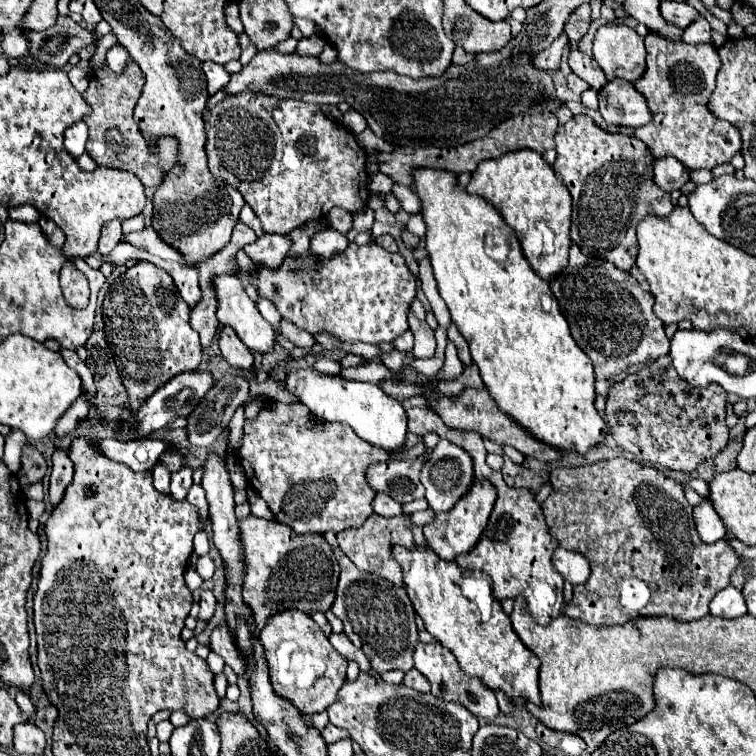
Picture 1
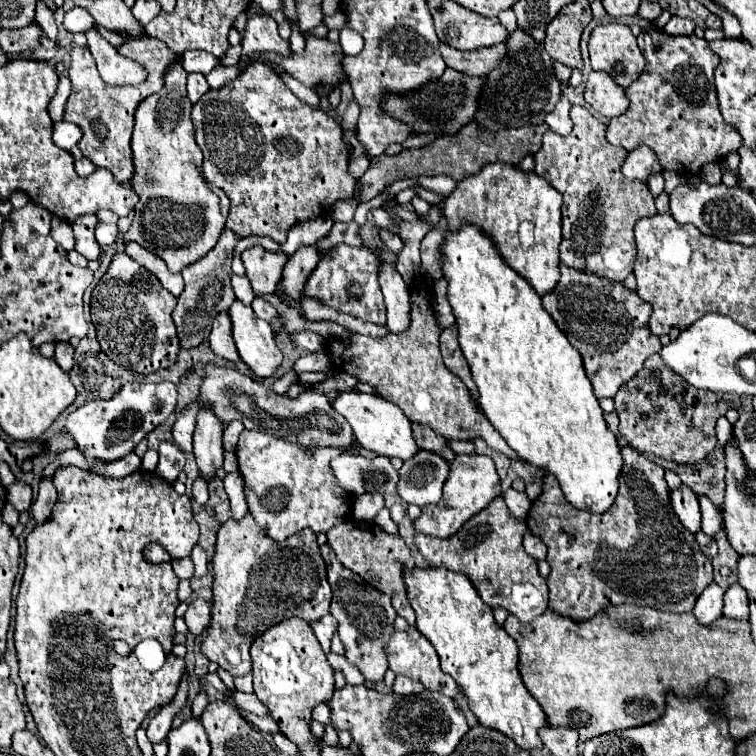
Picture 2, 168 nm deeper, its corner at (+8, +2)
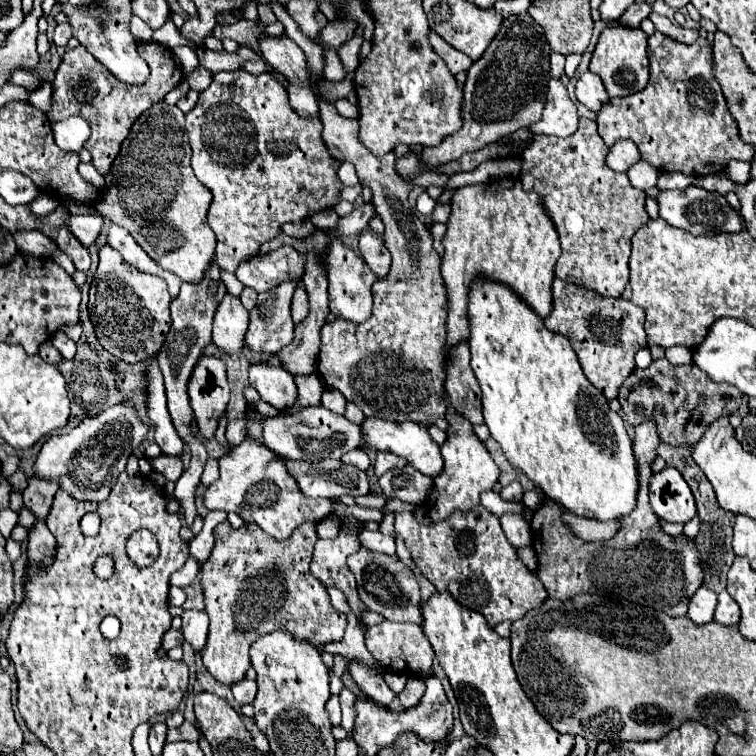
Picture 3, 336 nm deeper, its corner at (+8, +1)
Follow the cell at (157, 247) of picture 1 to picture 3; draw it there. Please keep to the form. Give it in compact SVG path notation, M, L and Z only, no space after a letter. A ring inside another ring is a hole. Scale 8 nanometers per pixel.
M70 215L66 219L66 227L84 247L90 247L102 229L102 217L100 215Z

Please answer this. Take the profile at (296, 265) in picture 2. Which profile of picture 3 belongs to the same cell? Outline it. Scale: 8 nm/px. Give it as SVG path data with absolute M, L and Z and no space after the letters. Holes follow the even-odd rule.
M286 281L272 291L258 293L256 307L250 311L250 327L244 337L244 347L254 353L278 353L294 339L294 323L290 317L290 301L296 289L296 281Z

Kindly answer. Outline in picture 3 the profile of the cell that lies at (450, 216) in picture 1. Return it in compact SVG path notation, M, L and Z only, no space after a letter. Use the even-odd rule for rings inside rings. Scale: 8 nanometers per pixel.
M474 281L472 289L470 289L470 299L468 299L468 317L470 317L470 353L472 353L472 369L474 375L482 387L482 409L484 409L484 423L490 429L490 435L498 441L498 445L504 451L504 457L508 459L508 463L524 473L546 497L550 497L552 501L560 503L564 509L568 509L570 513L578 515L578 517L586 517L586 519L596 519L596 521L614 521L620 517L626 517L634 511L636 507L636 495L638 495L638 467L636 467L636 459L632 453L632 439L626 433L624 421L622 417L618 417L616 411L610 409L608 399L604 399L604 395L600 395L600 391L596 391L596 387L592 387L592 383L588 383L584 371L580 371L580 365L576 363L576 353L572 351L570 343L564 339L564 335L552 335L552 331L548 331L544 327L544 321L524 303L520 301L520 297L514 297L516 293L512 293L512 289L494 283L494 281Z

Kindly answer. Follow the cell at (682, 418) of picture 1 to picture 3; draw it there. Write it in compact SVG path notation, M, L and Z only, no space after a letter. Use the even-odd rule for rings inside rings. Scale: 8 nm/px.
M666 359L654 361L646 369L636 369L620 387L618 401L630 425L638 425L644 419L656 419L660 439L664 443L690 447L696 443L704 433L704 427L716 419L716 415L730 415L738 409L742 401L742 393L736 387L722 387L720 383L712 381L702 369L694 363L674 367Z

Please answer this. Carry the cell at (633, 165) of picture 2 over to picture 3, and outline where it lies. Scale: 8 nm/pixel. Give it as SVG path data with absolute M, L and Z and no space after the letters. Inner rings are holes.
M618 139L618 141L610 147L610 151L608 151L608 155L606 155L606 165L608 165L612 171L622 171L622 173L626 173L628 167L630 167L632 163L636 163L636 161L640 161L640 153L636 151L636 145L634 145L632 141L628 141L628 139Z

